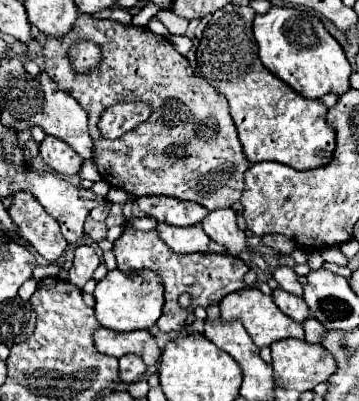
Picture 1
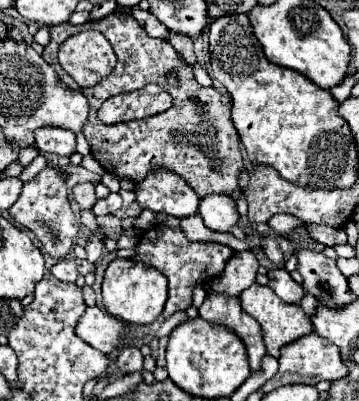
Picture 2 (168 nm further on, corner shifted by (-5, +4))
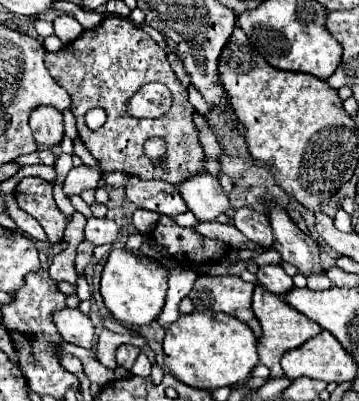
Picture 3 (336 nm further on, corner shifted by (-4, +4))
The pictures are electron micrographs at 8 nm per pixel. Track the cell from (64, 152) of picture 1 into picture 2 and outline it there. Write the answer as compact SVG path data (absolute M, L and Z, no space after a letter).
M38 128L36 146L40 148L40 152L70 158L76 152L76 138L64 128Z

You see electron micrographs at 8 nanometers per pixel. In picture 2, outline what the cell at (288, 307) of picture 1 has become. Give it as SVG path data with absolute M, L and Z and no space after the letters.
M272 268L268 272L268 278L270 278L270 288L288 304L300 304L302 298L304 298L304 286L294 282L290 278L290 274L284 270L284 268Z

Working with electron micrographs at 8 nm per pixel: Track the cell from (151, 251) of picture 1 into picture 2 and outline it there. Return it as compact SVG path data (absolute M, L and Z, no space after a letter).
M154 226L144 232L140 242L136 244L136 254L132 256L134 262L152 264L168 279L168 302L164 306L162 316L170 318L176 310L186 310L192 306L192 292L196 286L208 284L218 274L222 274L226 262L234 256L234 250L214 242L188 242L180 228L168 226Z

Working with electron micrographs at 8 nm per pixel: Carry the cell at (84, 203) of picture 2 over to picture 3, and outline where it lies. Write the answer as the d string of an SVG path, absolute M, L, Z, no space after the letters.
M85 164L81 166L73 166L65 178L65 194L81 194L83 190L89 190L89 188L97 188L99 186L99 180L101 180L101 172L99 170L93 170Z

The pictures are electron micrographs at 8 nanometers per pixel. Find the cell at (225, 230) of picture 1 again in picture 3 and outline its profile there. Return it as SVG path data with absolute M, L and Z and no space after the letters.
M199 172L181 182L179 194L183 196L187 208L201 220L211 222L219 214L229 210L229 198L223 192L219 180L207 172Z

